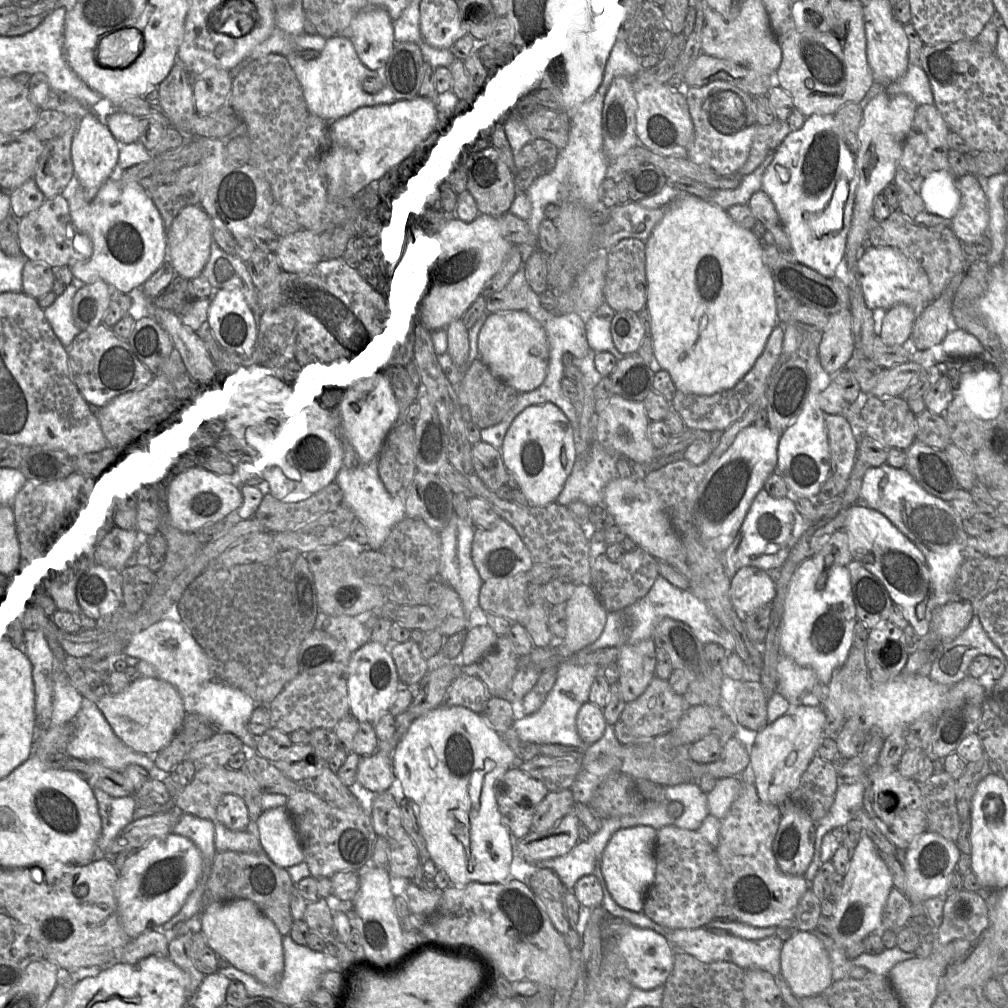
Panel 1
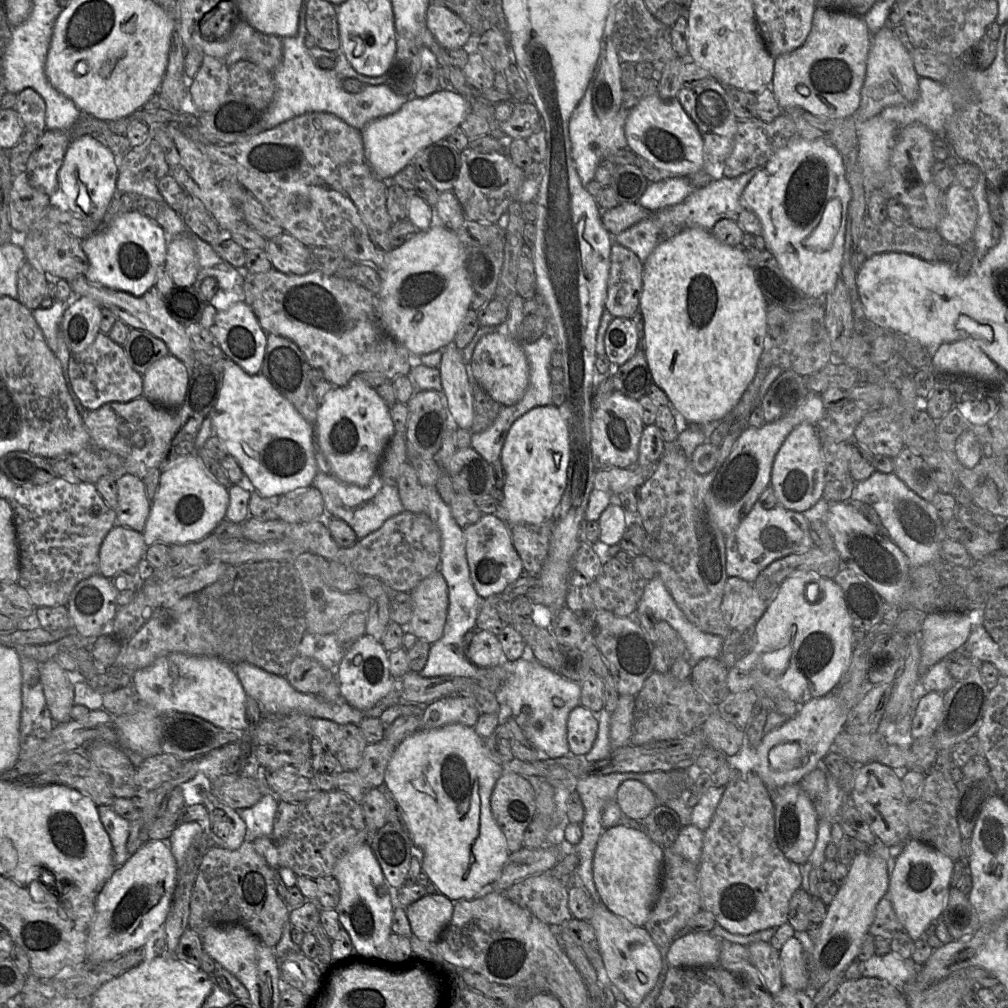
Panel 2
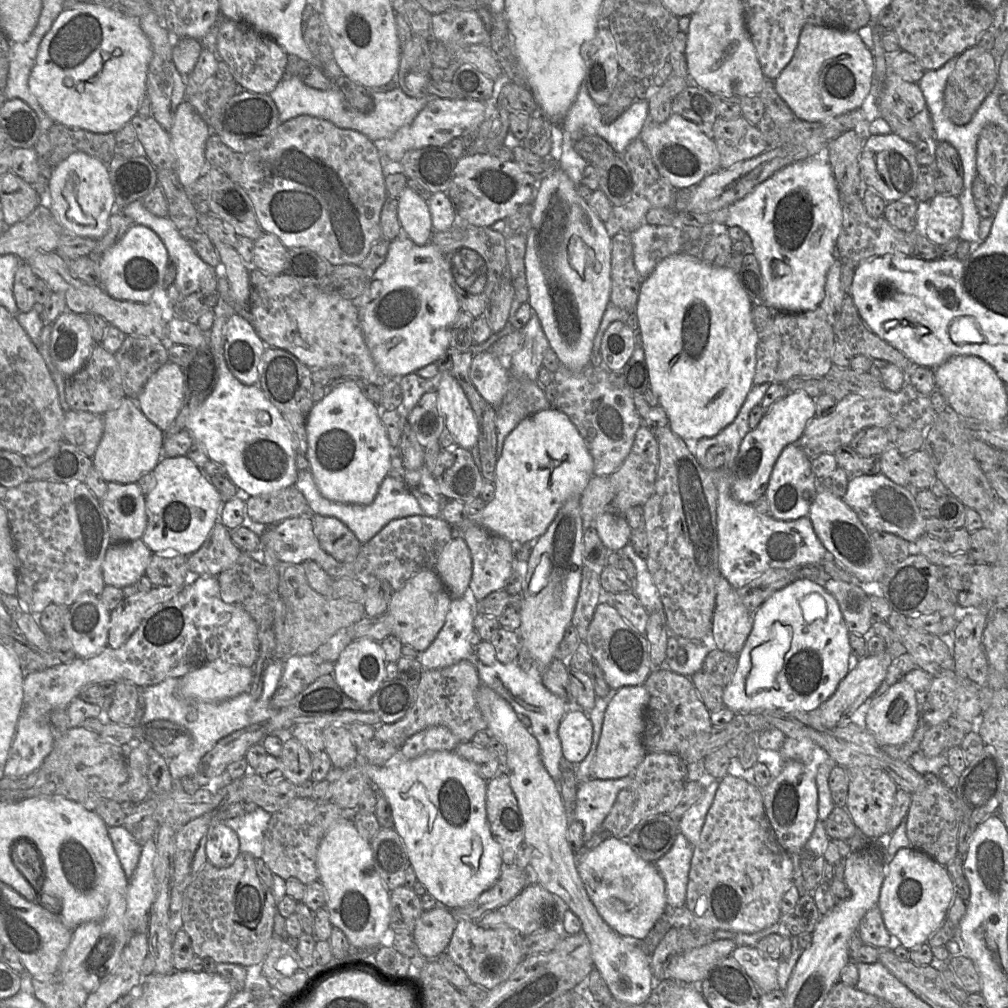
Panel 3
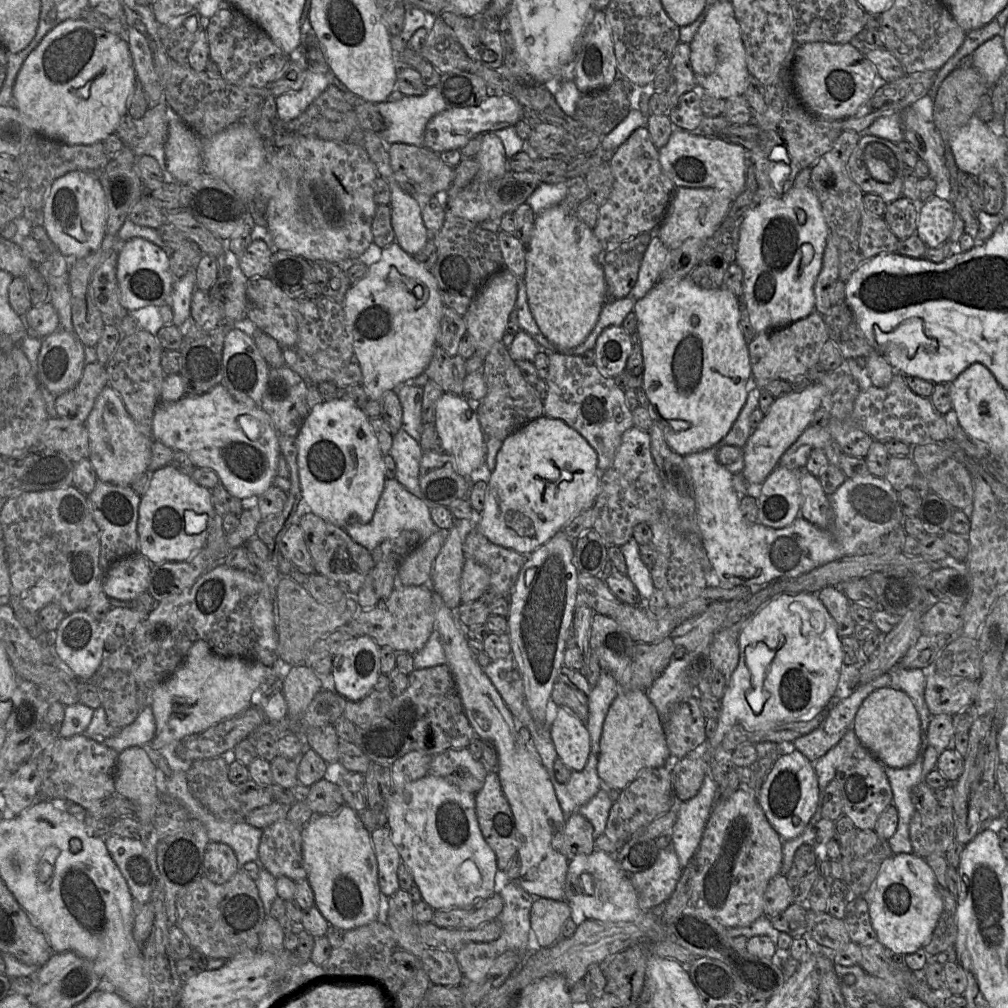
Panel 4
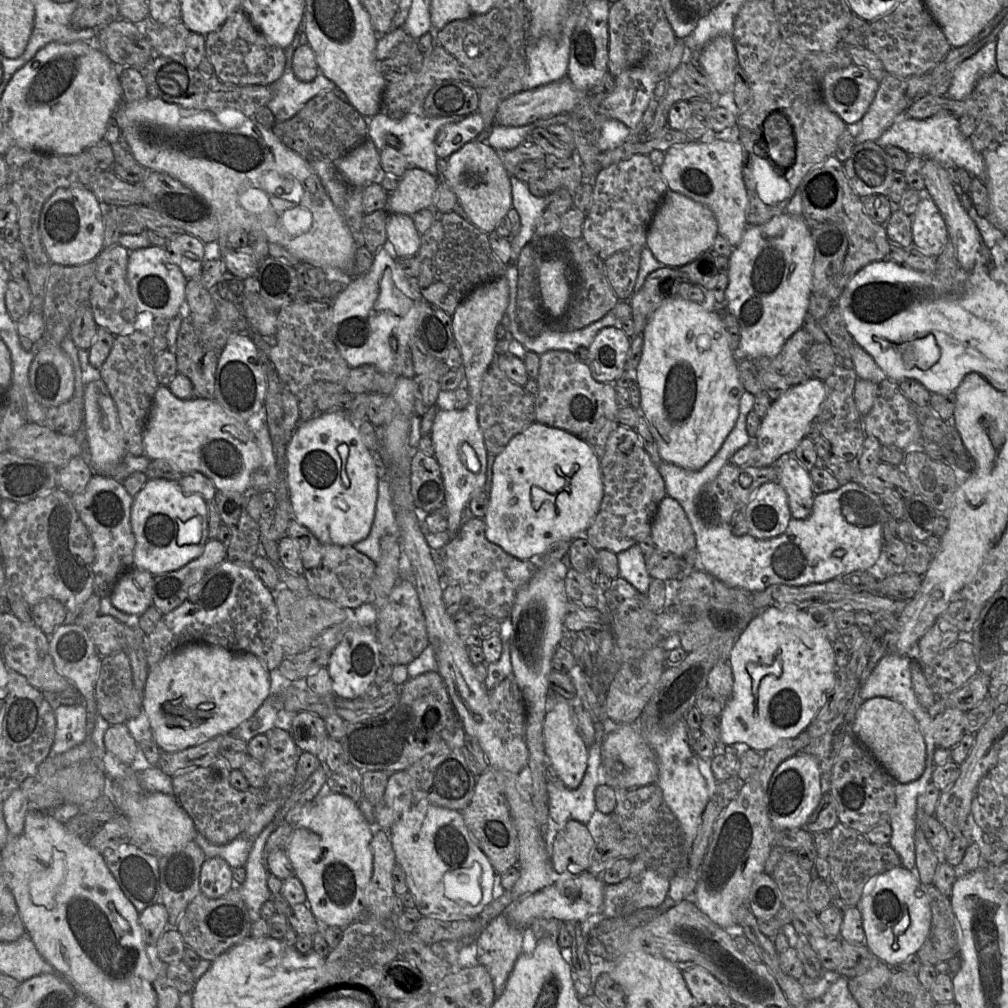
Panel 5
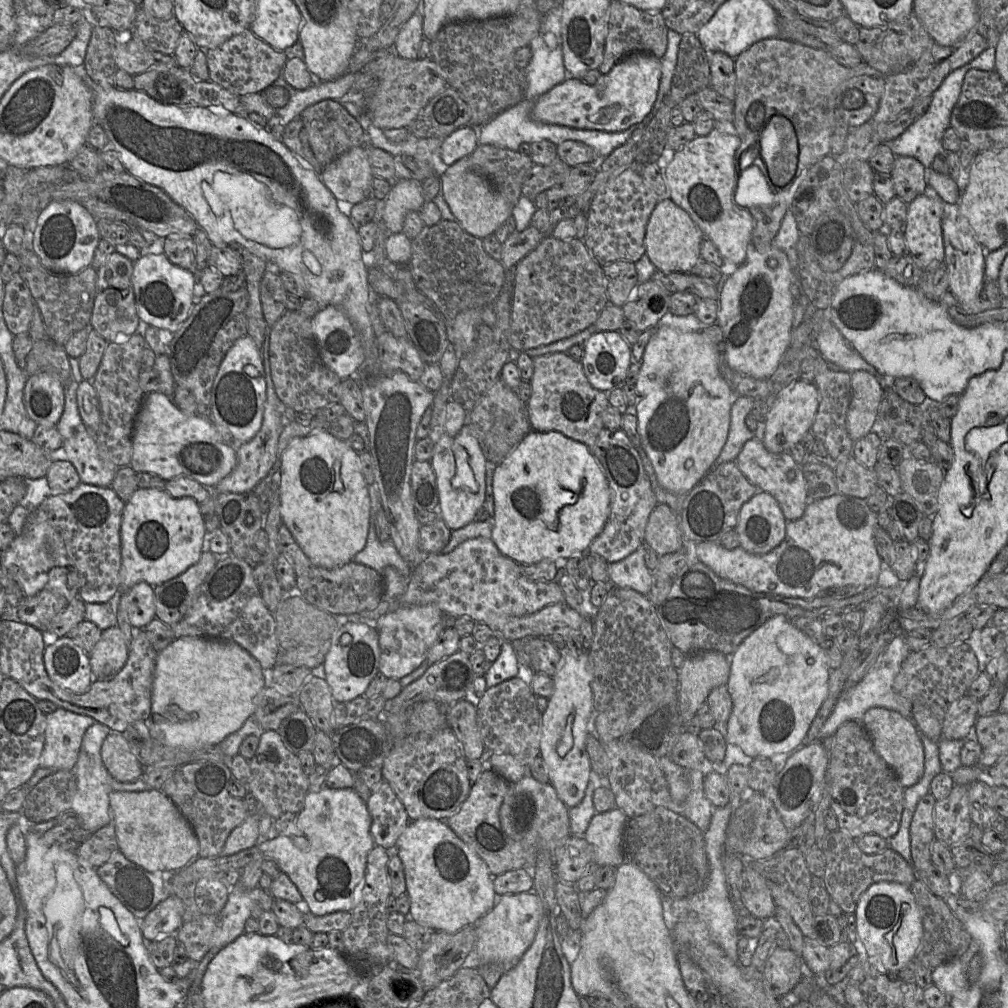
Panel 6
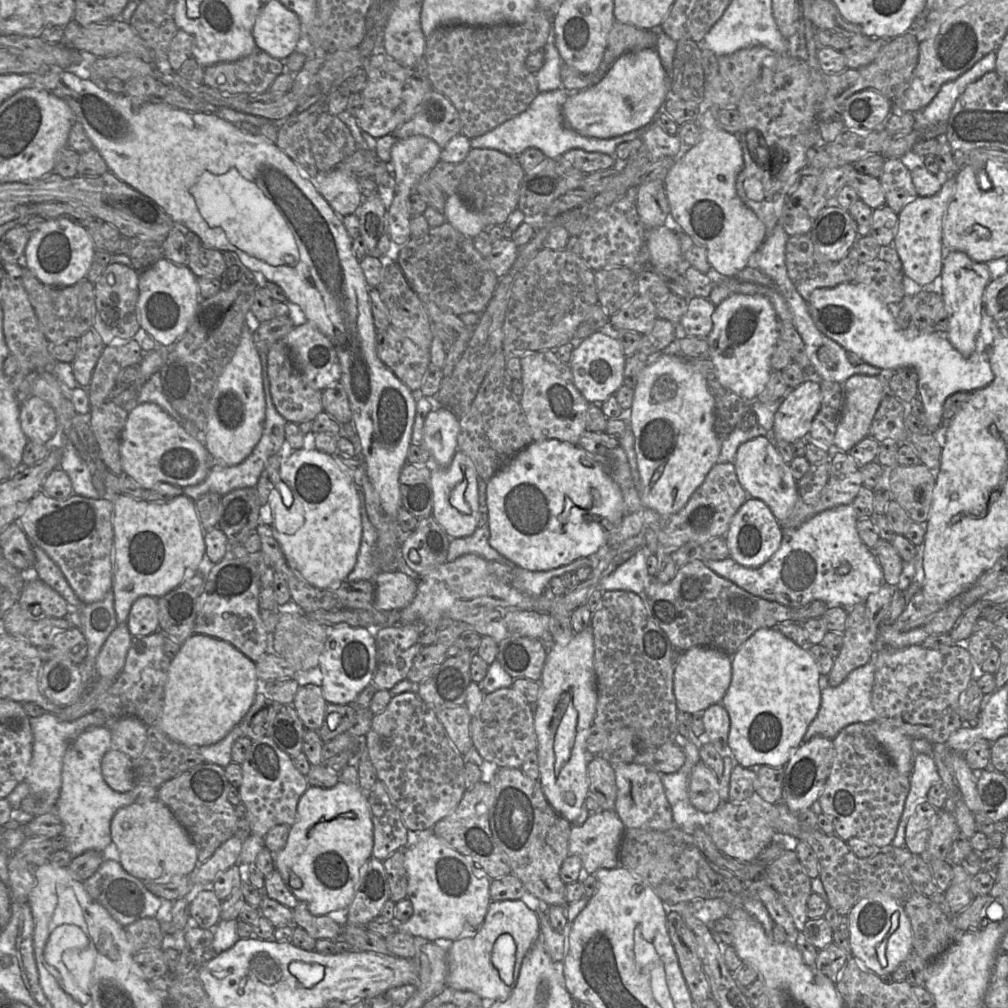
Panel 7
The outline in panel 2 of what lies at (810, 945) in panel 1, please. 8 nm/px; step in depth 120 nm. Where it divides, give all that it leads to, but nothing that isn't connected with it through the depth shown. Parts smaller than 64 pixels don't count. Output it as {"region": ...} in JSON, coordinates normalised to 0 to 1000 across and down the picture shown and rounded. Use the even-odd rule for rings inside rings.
{"region":[[[784,930],[774,942],[778,977],[798,983],[803,975],[797,938],[790,930]]]}

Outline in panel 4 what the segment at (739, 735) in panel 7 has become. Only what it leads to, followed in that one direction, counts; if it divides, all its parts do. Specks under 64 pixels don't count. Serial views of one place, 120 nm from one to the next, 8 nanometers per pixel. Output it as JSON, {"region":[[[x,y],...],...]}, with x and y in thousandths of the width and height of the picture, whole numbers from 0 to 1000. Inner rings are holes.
{"region":[[[777,588],[771,593],[764,595],[738,620],[732,630],[732,641],[733,656],[724,674],[721,676],[721,682],[715,694],[715,706],[712,711],[712,720],[710,727],[703,735],[699,734],[689,744],[676,752],[667,764],[667,777],[672,795],[682,795],[692,787],[698,770],[701,768],[701,760],[704,759],[704,755],[707,753],[707,748],[710,742],[715,740],[718,730],[729,718],[736,719],[742,725],[754,725],[763,724],[764,722],[767,722],[769,719],[776,716],[786,716],[791,713],[801,713],[804,709],[811,706],[813,703],[821,700],[824,693],[828,689],[833,673],[834,663],[836,660],[834,633],[830,629],[828,616],[823,611],[820,604],[809,588]]]}

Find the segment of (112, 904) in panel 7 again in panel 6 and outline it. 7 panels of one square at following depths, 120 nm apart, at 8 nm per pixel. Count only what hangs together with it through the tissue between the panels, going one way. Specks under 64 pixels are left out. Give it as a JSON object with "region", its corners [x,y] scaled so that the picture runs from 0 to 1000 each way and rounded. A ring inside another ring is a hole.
{"region":[[[116,842],[108,853],[96,862],[99,872],[122,898],[137,912],[141,913],[159,895],[165,893],[165,874],[174,865],[148,865],[132,856]]]}

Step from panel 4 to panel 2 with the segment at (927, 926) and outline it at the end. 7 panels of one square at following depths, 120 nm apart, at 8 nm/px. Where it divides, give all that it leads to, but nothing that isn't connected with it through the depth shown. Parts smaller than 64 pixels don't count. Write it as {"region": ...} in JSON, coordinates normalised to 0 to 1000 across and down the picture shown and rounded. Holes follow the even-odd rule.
{"region":[[[902,832],[889,851],[880,889],[897,924],[907,934],[914,932],[921,917],[930,913],[938,901],[945,858],[946,854],[938,847],[908,832]]]}

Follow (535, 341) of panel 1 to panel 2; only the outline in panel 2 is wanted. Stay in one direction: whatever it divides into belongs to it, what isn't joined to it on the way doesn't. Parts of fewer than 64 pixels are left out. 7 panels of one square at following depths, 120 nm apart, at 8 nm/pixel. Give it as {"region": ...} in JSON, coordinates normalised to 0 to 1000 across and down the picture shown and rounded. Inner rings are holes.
{"region":[[[493,328],[480,332],[471,344],[466,362],[471,378],[498,403],[508,402],[520,393],[525,364],[518,343],[509,334]]]}

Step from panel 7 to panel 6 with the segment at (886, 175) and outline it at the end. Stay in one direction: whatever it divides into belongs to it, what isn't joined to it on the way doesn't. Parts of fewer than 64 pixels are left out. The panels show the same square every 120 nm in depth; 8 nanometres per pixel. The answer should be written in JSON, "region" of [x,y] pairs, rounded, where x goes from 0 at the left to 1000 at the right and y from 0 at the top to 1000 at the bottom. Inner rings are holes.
{"region":[[[889,155],[883,175],[889,195],[900,202],[918,189],[919,167],[906,156]]]}

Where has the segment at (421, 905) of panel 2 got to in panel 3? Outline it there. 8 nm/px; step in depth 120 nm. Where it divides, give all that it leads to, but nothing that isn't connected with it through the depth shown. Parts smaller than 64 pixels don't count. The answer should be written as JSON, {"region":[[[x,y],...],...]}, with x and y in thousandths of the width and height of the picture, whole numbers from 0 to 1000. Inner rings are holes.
{"region":[[[442,900],[420,904],[409,926],[418,946],[423,950],[435,950],[439,946],[447,934],[452,917],[449,904]]]}

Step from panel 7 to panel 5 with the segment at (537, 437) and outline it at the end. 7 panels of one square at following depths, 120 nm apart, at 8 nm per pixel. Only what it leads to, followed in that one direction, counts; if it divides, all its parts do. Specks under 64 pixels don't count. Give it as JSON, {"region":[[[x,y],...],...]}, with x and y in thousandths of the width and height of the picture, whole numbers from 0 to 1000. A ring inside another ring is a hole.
{"region":[[[547,347],[536,352],[532,375],[534,393],[531,397],[532,419],[556,425],[579,437],[595,456],[600,449],[602,436],[612,425],[614,403],[610,383],[591,378],[581,360],[575,359],[570,350],[562,347]]]}

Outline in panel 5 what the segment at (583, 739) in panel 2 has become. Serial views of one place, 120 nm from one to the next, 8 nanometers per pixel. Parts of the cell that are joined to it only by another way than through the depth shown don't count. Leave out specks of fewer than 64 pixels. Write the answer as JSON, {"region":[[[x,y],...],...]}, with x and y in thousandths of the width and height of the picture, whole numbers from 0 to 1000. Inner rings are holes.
{"region":[[[554,692],[550,702],[542,708],[540,714],[540,740],[541,747],[555,773],[564,783],[571,783],[576,778],[582,763],[584,741],[573,726],[564,695],[560,692]]]}

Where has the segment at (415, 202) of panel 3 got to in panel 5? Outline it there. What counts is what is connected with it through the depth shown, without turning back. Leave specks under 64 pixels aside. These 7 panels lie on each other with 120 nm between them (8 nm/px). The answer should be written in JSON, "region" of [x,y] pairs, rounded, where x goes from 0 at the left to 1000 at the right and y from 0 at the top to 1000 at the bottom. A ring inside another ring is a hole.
{"region":[[[387,211],[381,246],[396,259],[413,254],[417,242],[418,232],[414,229],[409,214]]]}

